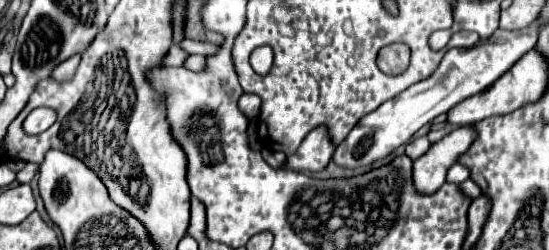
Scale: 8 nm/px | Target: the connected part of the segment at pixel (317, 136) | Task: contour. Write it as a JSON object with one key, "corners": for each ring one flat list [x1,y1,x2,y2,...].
{"corners":[[317,126,313,128,303,144,299,146,299,150,287,158,287,170,303,170,303,172,321,172,331,156,333,156,335,144,327,132,327,126]]}

